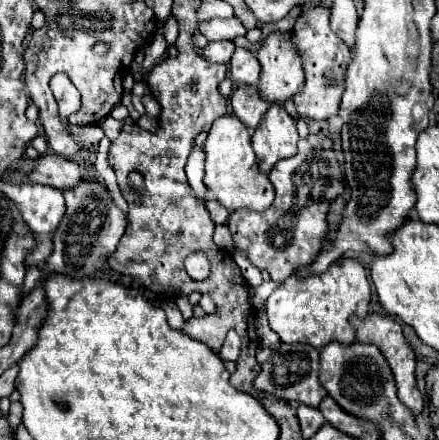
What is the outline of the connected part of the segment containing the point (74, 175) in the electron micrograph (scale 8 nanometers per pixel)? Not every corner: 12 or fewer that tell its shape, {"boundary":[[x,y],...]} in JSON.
{"boundary":[[58,154],[38,160],[28,178],[64,190],[80,184],[82,170]]}

